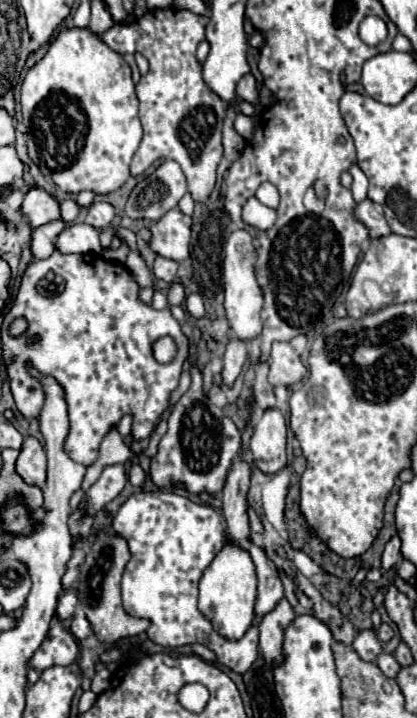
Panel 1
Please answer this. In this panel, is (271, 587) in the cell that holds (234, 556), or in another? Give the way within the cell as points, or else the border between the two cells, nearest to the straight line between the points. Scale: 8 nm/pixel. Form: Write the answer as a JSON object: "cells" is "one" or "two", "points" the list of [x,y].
{"cells":"two","points":[[246,547],[256,567],[258,579],[258,595],[252,626]]}

